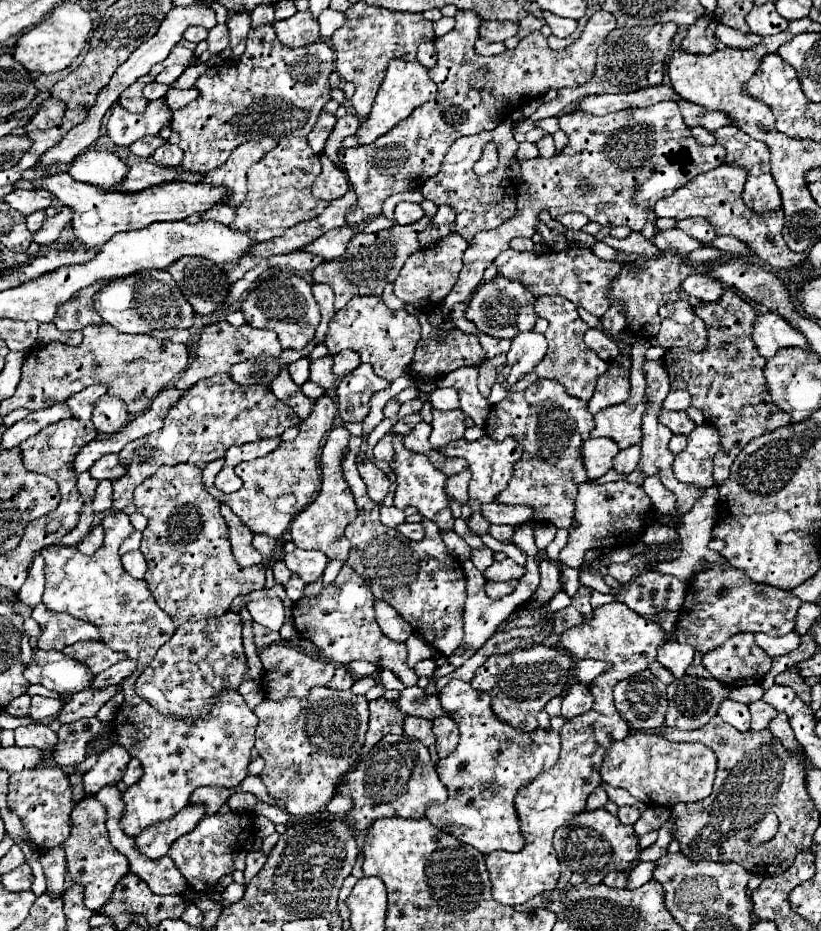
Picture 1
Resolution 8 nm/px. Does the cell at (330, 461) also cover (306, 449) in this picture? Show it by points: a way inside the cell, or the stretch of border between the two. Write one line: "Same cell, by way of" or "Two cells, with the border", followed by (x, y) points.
Two cells, with the border (289, 530), (290, 525), (294, 520), (294, 517), (296, 517), (296, 515), (299, 515), (314, 500), (316, 493), (318, 493), (320, 489), (319, 456)

